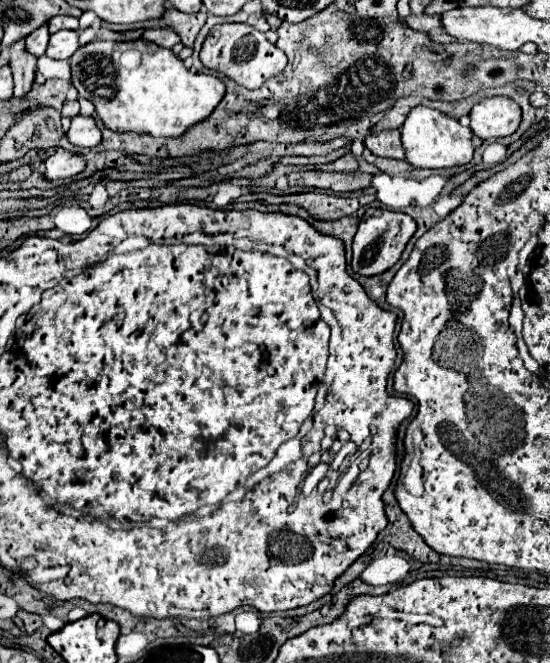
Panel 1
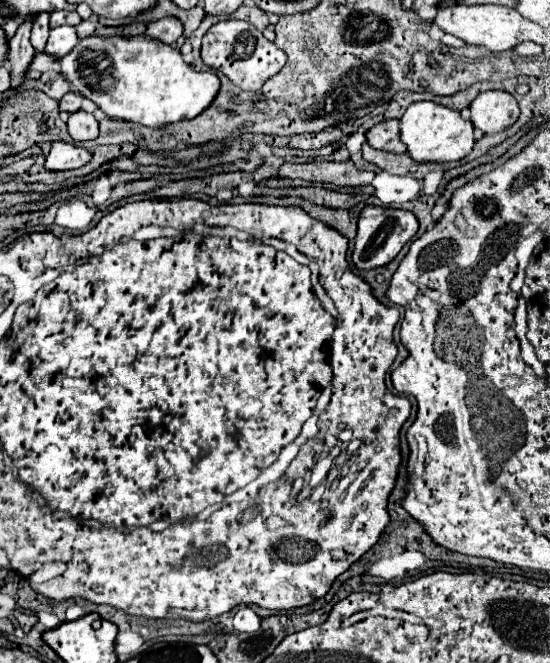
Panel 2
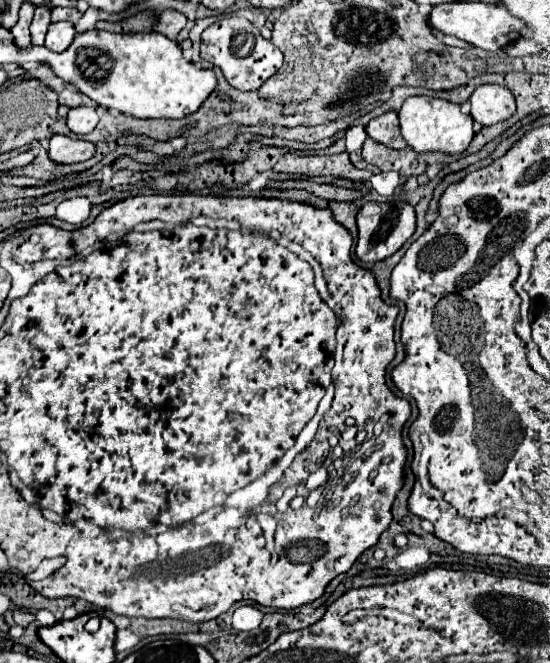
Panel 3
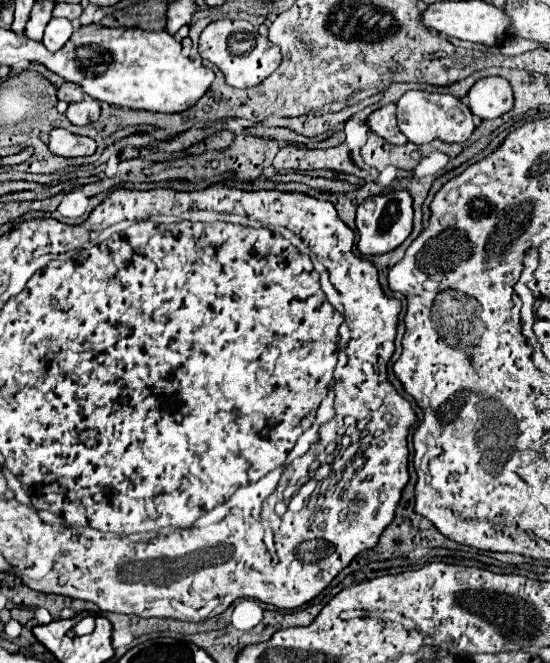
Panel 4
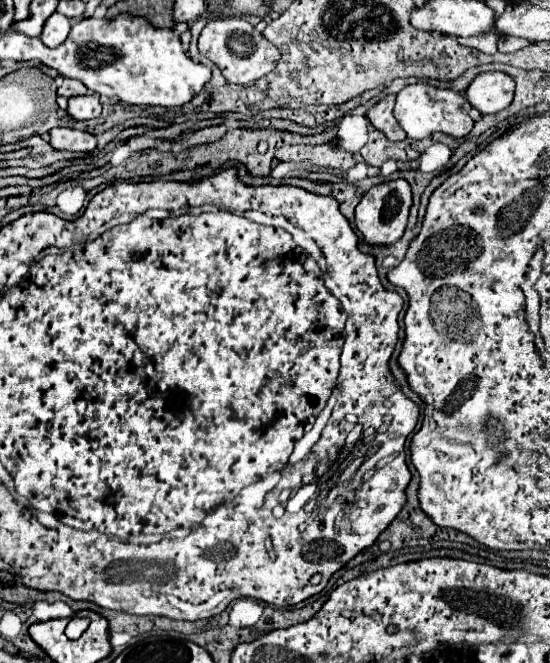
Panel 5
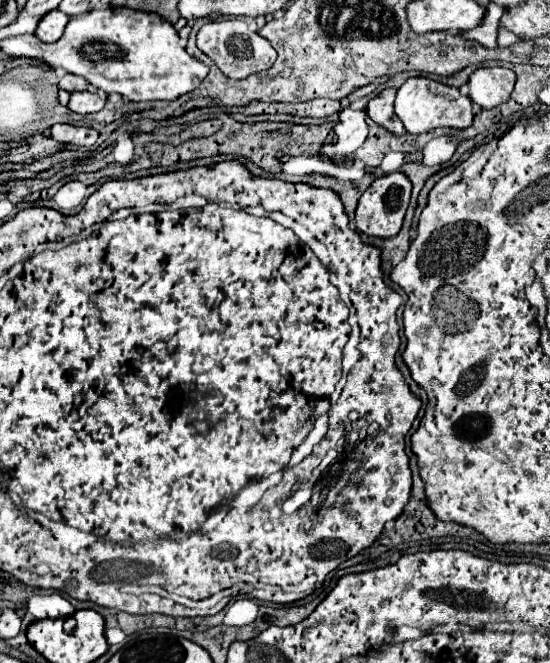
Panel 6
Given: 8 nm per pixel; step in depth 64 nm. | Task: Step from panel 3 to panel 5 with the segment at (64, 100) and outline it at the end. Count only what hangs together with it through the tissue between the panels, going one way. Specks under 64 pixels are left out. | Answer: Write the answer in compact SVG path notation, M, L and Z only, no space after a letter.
M64 78L58 88L58 96L64 96L64 98L84 96L84 94L88 94L88 88L84 84L80 84L78 80L70 80L70 78Z

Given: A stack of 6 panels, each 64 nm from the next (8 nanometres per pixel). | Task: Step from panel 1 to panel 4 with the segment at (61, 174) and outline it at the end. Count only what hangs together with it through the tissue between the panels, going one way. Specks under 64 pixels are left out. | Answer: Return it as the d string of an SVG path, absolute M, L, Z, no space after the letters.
M56 128L50 134L48 148L54 156L78 158L78 156L92 156L96 152L96 142L88 136L76 136L76 134L70 134L68 130Z

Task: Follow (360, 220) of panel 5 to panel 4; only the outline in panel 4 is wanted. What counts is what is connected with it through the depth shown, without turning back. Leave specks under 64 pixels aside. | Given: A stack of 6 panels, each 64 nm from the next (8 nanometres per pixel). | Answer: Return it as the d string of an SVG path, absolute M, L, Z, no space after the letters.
M406 190L390 192L386 196L374 196L364 200L356 212L356 226L358 226L358 250L362 256L378 256L396 250L412 232L412 198Z

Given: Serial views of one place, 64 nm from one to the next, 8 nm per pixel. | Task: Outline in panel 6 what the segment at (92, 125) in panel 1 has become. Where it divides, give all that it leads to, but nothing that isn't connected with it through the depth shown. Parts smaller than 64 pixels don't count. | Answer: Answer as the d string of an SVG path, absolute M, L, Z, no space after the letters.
M72 92L68 108L76 114L94 114L98 110L102 110L104 100L100 98L100 94L96 92Z

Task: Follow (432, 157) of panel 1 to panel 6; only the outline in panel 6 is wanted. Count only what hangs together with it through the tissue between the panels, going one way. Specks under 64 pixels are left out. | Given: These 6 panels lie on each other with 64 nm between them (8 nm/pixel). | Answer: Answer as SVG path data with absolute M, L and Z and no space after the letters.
M408 78L402 88L396 94L396 104L394 104L396 116L402 120L406 132L410 134L422 134L430 132L434 128L456 128L456 130L466 130L472 126L472 100L462 94L454 86L446 86L440 82L434 82L430 78Z

